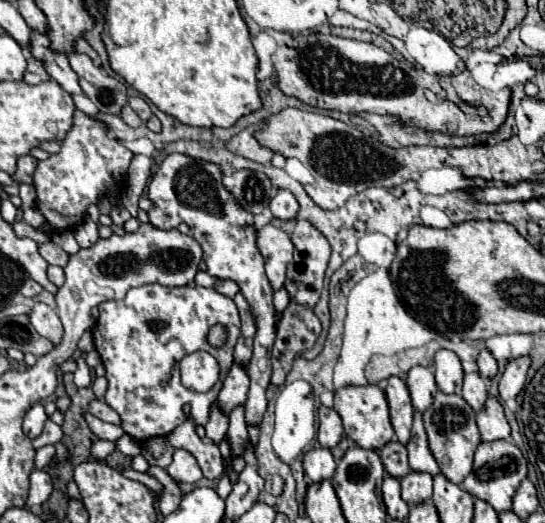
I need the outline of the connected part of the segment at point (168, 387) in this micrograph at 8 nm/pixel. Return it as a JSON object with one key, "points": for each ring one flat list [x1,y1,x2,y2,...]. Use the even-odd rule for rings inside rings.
{"points":[[144,284,140,288,132,288,122,300,106,300,98,306,100,316,96,320,96,330,94,332,94,346,106,366,106,378,108,378,108,390,104,400,120,414,122,418,122,428,126,434,130,434,136,440,146,440,152,436,166,436,170,434,176,426,180,426,186,420,192,420,194,424,204,426,208,422,208,412,212,402,218,398,220,392,220,382,224,380,232,360,234,360,234,344,240,336,240,316,236,310,236,304,218,294,212,288,190,288,190,286,182,286,182,288,166,288,160,284],[214,324,222,324,228,330,228,342,224,348,212,348,206,342,206,334,208,328],[196,350,204,350,208,354,212,354,218,364,220,364,220,380,218,384,214,384,208,392,192,392,186,386,182,386,180,382,180,360],[184,404,192,406,190,416,182,412]]}

